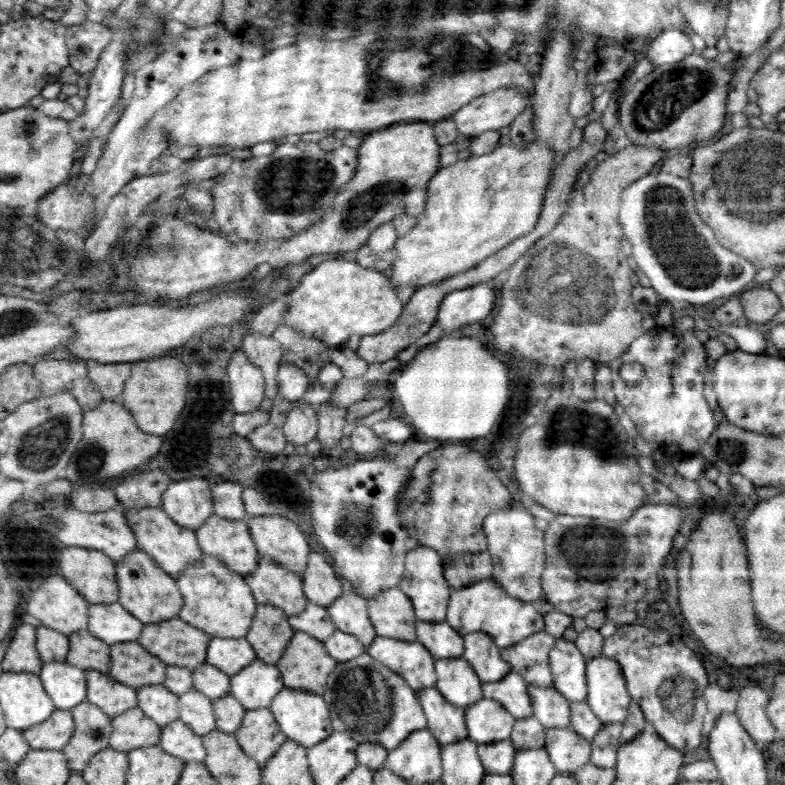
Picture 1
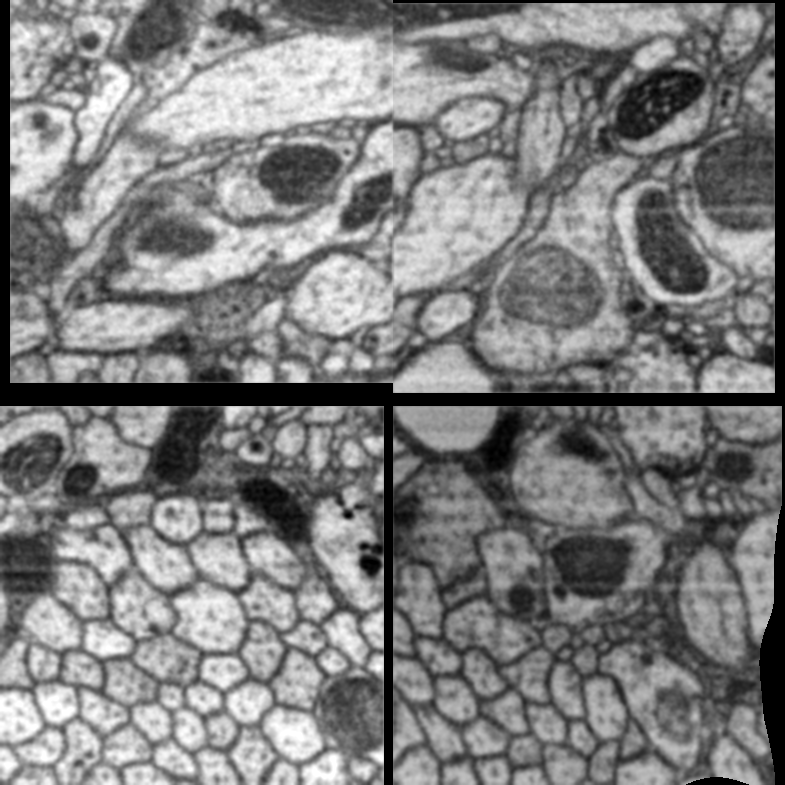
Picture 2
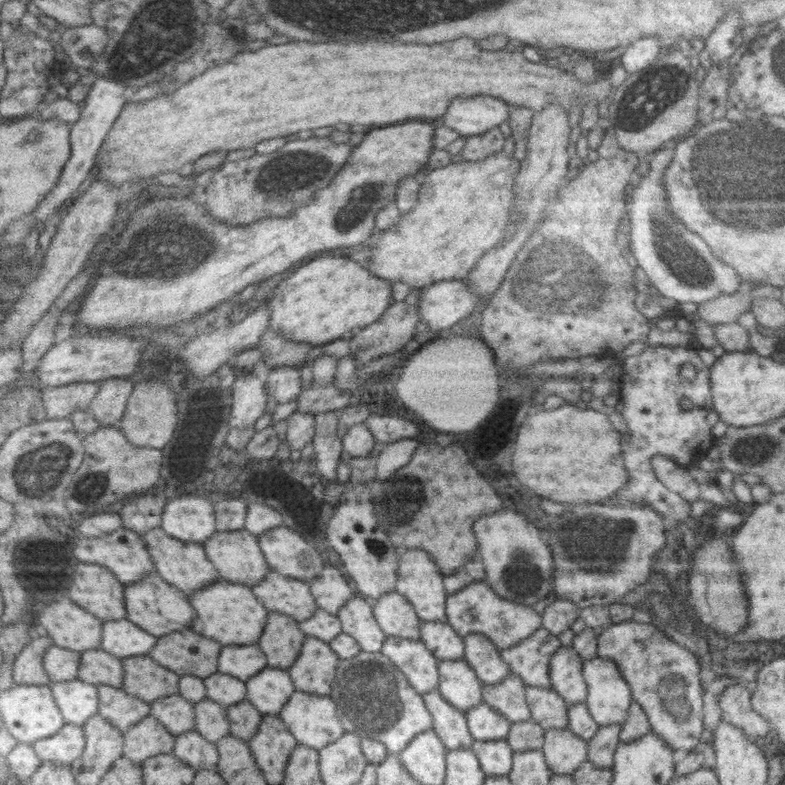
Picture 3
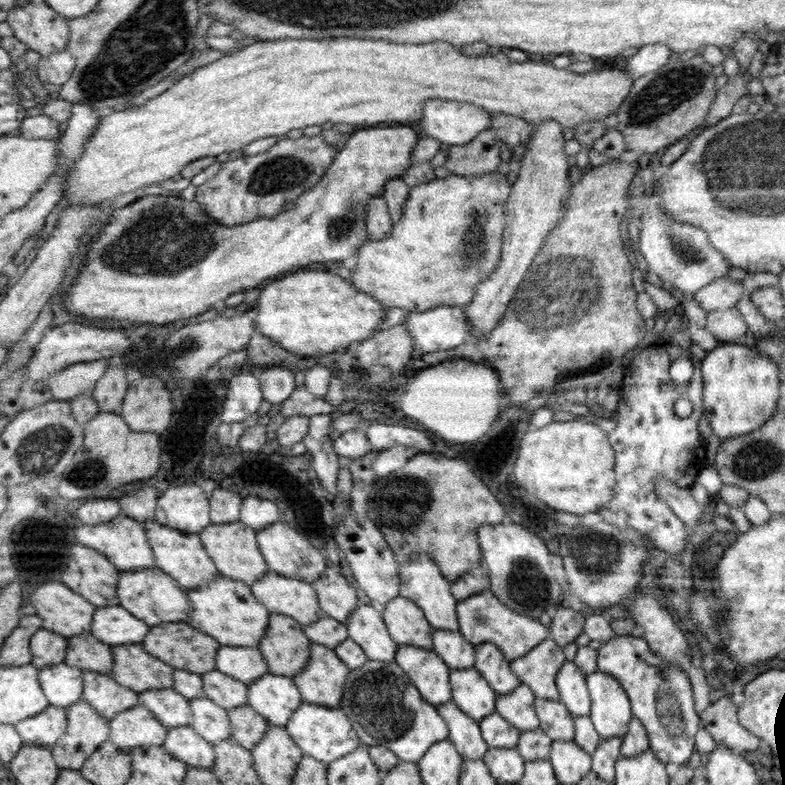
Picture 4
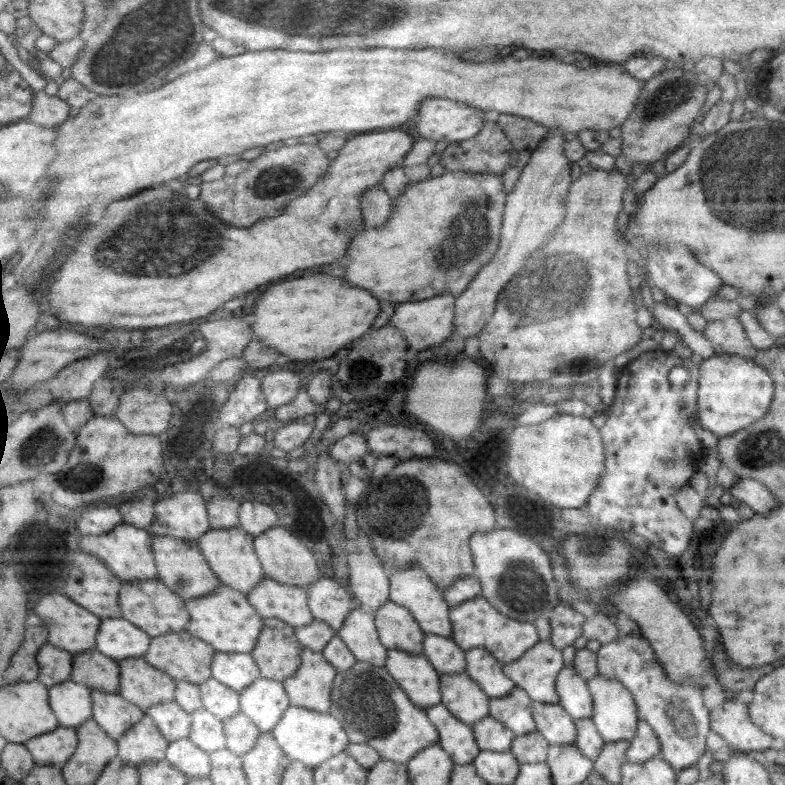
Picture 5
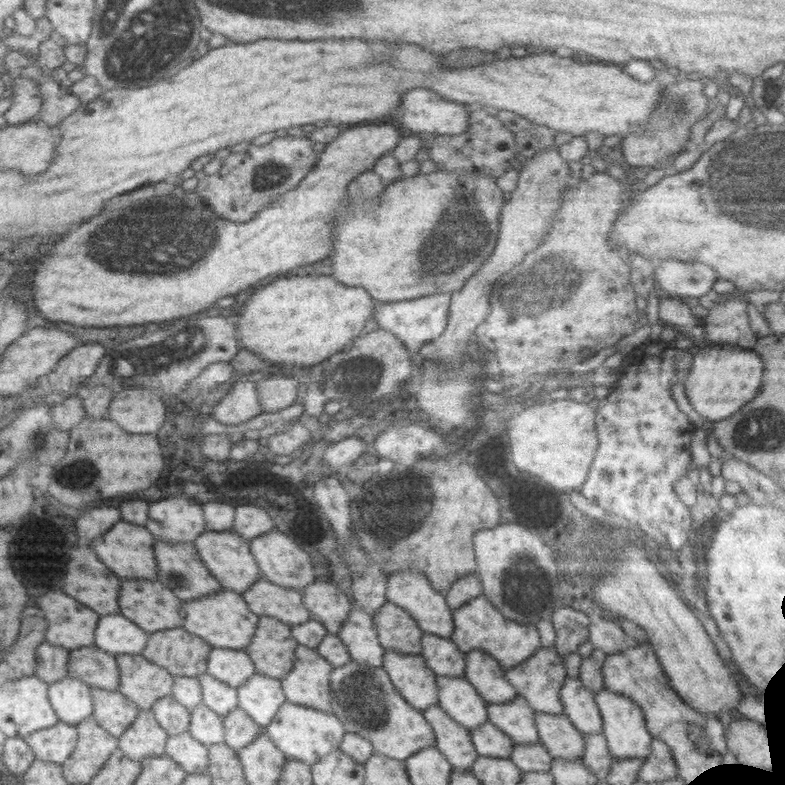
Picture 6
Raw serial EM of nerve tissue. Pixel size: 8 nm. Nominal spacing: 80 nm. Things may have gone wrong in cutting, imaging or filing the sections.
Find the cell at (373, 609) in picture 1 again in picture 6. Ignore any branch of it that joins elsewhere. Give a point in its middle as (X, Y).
(399, 632)

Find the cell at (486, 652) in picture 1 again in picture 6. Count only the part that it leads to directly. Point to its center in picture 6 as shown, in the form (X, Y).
(488, 676)

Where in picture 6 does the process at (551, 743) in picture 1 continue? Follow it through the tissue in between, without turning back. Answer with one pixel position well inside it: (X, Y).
(576, 778)

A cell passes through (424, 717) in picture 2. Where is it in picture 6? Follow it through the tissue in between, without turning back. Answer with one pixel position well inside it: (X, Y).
(454, 741)

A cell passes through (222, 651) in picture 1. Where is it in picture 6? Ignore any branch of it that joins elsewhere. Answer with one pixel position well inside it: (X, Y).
(233, 666)

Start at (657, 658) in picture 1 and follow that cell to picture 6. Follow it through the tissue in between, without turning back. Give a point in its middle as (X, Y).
(698, 741)

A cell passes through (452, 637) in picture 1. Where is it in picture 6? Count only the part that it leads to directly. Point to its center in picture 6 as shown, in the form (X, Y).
(445, 659)

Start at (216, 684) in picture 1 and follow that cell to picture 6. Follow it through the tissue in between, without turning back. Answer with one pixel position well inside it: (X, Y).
(218, 696)

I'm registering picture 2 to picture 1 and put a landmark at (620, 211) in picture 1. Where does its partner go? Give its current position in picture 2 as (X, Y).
(610, 214)

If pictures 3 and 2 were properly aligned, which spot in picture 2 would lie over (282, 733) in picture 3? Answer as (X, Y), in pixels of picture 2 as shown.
(264, 752)

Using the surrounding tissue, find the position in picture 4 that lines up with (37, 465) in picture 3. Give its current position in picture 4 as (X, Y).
(38, 446)

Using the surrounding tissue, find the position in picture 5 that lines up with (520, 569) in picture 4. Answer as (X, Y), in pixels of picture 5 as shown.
(515, 570)

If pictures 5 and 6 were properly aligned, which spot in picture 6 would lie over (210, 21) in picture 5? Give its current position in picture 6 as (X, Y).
(210, 11)

